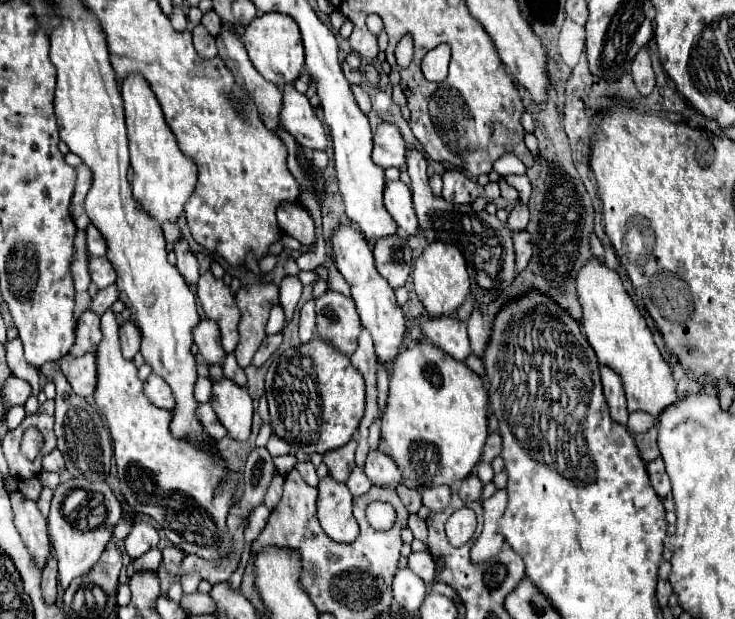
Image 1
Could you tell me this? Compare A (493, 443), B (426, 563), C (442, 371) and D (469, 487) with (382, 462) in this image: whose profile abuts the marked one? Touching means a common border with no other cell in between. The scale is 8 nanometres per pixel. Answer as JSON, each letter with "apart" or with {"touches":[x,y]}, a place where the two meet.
{"A":"apart","B":"apart","C":{"touches":[392,460]},"D":"apart"}

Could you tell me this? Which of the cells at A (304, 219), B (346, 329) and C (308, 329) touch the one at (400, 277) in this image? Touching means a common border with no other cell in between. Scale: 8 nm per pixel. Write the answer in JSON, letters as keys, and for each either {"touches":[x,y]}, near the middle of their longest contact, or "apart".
{"A":"apart","B":"apart","C":"apart"}

